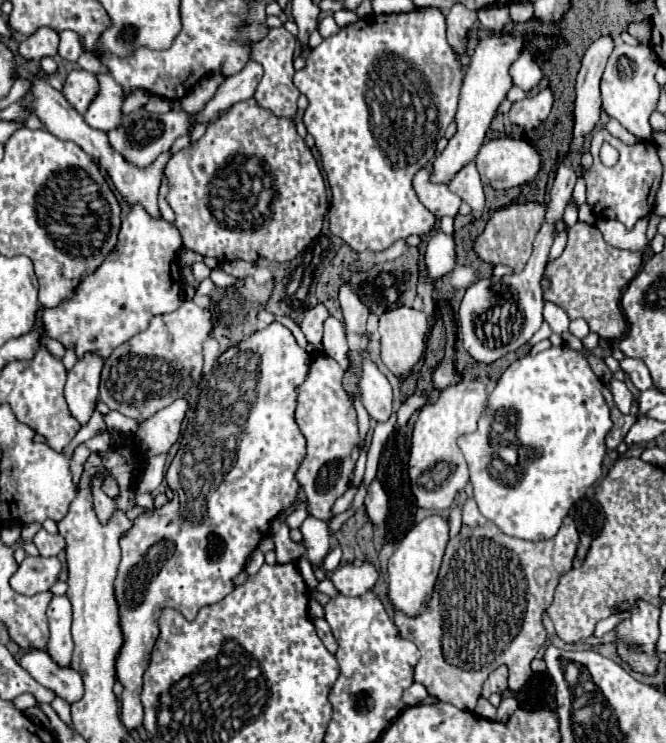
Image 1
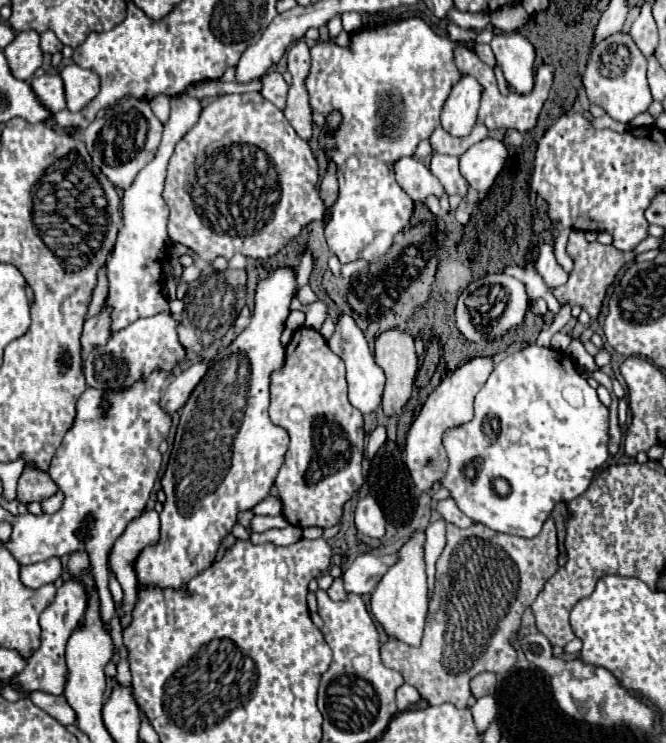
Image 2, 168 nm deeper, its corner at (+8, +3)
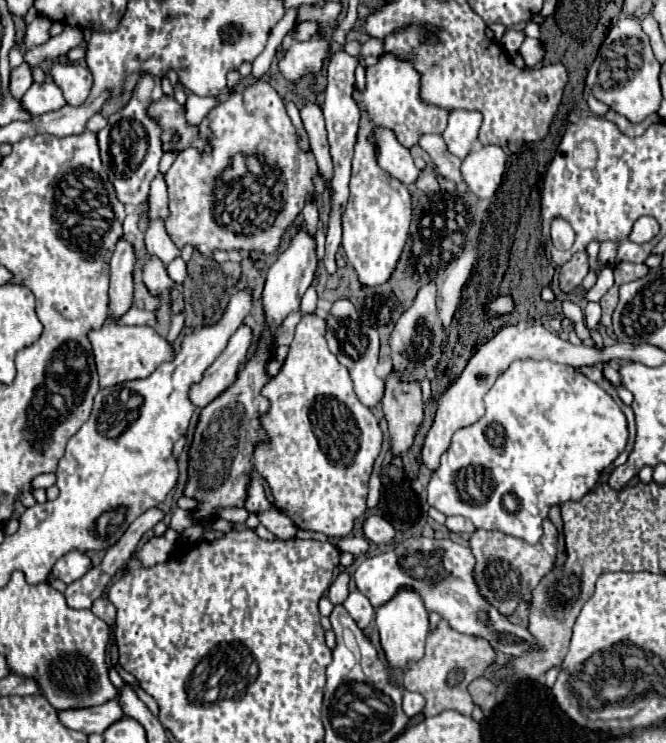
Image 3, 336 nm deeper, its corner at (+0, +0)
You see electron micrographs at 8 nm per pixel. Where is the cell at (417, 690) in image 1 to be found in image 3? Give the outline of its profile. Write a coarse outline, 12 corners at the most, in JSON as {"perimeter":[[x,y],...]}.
{"perimeter":[[404,691],[404,713],[414,717],[426,705],[420,693]]}

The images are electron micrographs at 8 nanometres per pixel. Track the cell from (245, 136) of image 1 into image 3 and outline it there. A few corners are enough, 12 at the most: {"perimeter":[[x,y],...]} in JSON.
{"perimeter":[[258,79],[166,173],[176,247],[274,253],[314,199],[282,97]]}

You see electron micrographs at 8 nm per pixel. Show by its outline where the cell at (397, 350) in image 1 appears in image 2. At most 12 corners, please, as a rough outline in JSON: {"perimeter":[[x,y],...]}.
{"perimeter":[[400,330],[376,340],[386,374],[382,410],[400,418],[412,396],[418,358]]}

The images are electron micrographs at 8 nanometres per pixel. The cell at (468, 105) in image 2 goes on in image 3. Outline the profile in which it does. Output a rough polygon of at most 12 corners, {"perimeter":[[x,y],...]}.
{"perimeter":[[452,111],[442,133],[464,159],[478,137],[480,111]]}

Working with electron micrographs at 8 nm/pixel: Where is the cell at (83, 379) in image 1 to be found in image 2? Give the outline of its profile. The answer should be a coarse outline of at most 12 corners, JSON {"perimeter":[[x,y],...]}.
{"perimeter":[[108,304],[84,322],[84,354],[112,334]]}

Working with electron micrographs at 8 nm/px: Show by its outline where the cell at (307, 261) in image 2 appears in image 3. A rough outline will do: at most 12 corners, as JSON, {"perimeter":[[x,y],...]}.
{"perimeter":[[306,203],[302,217],[308,235],[316,237],[318,211],[314,203]]}

